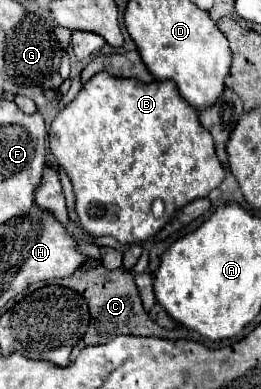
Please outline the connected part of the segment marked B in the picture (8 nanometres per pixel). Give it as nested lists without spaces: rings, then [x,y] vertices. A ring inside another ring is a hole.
[[[97,73],[85,83],[81,93],[53,119],[49,129],[49,147],[57,163],[67,171],[77,197],[77,215],[81,225],[101,237],[111,235],[119,243],[143,243],[151,239],[183,205],[207,197],[211,189],[225,179],[225,167],[215,157],[211,133],[199,125],[195,109],[181,99],[173,81],[141,83],[109,73]],[[163,199],[165,213],[153,217],[151,203]]]

